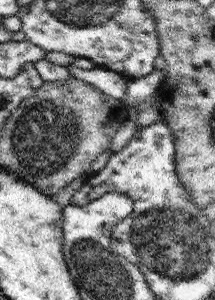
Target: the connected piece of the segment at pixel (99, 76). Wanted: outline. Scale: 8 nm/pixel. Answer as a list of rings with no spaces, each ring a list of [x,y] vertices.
[[[72,63],[68,65],[67,68],[74,77],[96,85],[98,89],[108,94],[108,96],[112,96],[112,98],[121,101],[126,99],[127,84],[129,83],[129,80],[119,72],[114,72],[113,70],[100,66],[84,70],[72,65]]]

